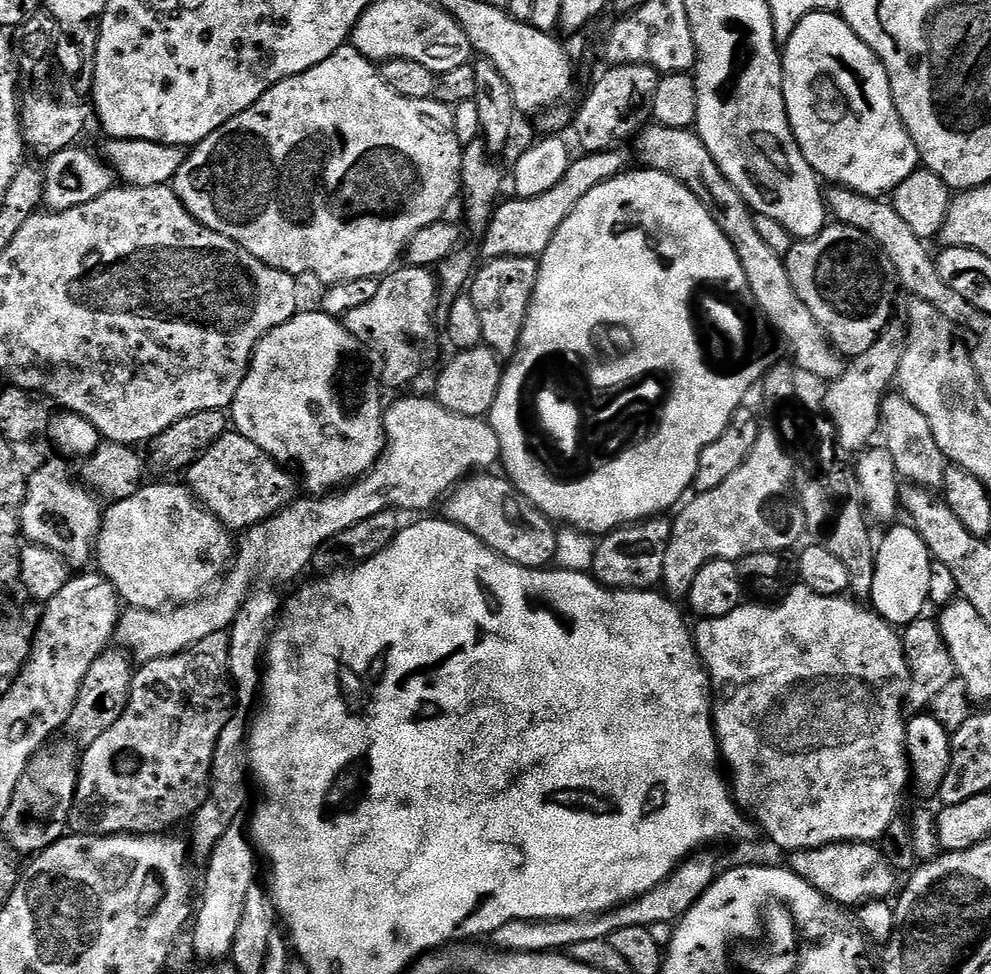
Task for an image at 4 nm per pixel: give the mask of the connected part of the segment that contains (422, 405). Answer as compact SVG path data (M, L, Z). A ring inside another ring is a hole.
M404 396L392 405L389 403L384 410L384 452L365 476L347 485L343 490L336 490L319 498L293 499L287 508L274 514L269 520L247 529L235 545L234 559L223 577L224 589L221 592L213 591L190 604L182 604L171 610L148 612L144 608L125 607L120 613L120 620L114 625L116 640L121 644L117 645L137 665L149 664L151 660L163 656L186 652L198 642L210 638L210 634L231 629L236 615L253 589L259 585L256 584L259 580L265 580L268 583L265 585L276 586L272 584L284 584L287 580L298 579L304 571L309 571L317 550L324 547L330 538L342 534L342 530L350 530L350 526L371 518L373 514L382 514L389 510L399 510L401 513L427 513L424 511L434 507L436 503L437 507L461 480L473 475L477 470L491 469L488 467L492 463L495 465L499 459L498 438L487 419L466 418L462 414L454 414L446 410L446 406L442 406L436 399L428 397L427 400L424 396Z

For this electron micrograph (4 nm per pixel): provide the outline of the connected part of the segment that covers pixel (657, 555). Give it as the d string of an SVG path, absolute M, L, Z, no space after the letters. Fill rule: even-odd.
M661 514L646 520L638 520L635 524L625 524L623 528L615 528L613 532L603 537L601 544L595 545L592 554L591 575L596 577L599 584L605 588L614 588L621 592L642 592L652 590L664 579L666 566L666 550L670 546L672 537L672 520Z

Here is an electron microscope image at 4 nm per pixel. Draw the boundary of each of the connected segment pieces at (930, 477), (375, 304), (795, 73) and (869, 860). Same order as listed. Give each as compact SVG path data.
M889 394L884 397L880 407L880 423L883 443L894 460L899 479L908 484L917 484L919 488L943 489L950 462L942 454L942 450L938 450L938 442L934 442L934 430L930 430L930 422L926 422L922 410L915 408L905 396Z
M405 265L383 277L370 302L342 318L347 329L371 351L385 354L380 368L383 389L398 390L414 381L438 358L438 334L433 314L438 309L438 281L431 269Z
M834 12L806 14L806 18L802 18L802 22L798 22L794 34L790 34L788 41L783 44L782 59L784 61L784 101L788 111L788 121L792 127L794 138L806 158L806 162L810 162L810 166L821 181L827 182L832 186L849 188L863 196L884 198L895 192L896 187L906 178L910 178L912 172L917 171L920 164L920 155L910 138L910 134L904 129L902 118L894 106L894 98L890 90L890 78L886 74L882 62L874 54L874 50L870 50L870 46L866 46L866 42L862 42L862 38L858 38L858 34L854 34L854 30L846 23L843 16Z
M875 843L827 844L821 848L807 848L791 853L790 860L792 872L798 874L798 878L810 882L814 890L838 906L859 906L867 904L869 900L888 900L891 892L897 891L898 874L890 862L886 862Z

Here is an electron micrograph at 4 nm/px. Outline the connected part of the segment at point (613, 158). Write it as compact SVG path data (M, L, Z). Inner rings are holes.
M624 150L610 152L589 152L580 154L571 161L565 177L552 190L539 194L538 197L519 197L514 200L505 199L492 214L492 221L482 234L484 245L478 248L479 255L485 261L501 260L507 256L531 256L539 258L544 255L546 246L554 238L558 226L566 222L566 218L598 186L607 180L613 180L629 167L628 156Z

